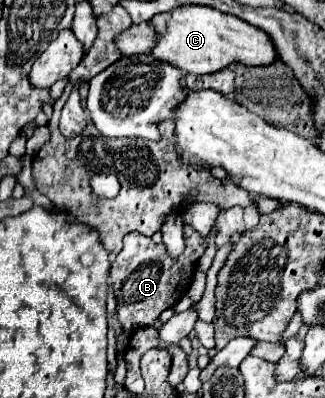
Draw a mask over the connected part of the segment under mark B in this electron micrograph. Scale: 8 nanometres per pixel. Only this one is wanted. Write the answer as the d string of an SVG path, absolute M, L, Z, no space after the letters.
M188 225L188 249L184 255L174 261L168 257L164 243L154 243L150 237L138 235L136 231L124 237L124 249L118 253L116 261L110 269L110 287L114 291L118 303L118 321L126 331L136 327L154 327L160 329L162 323L158 315L164 309L174 307L180 297L186 293L186 285L192 281L190 277L196 271L196 263L206 249L206 241Z

